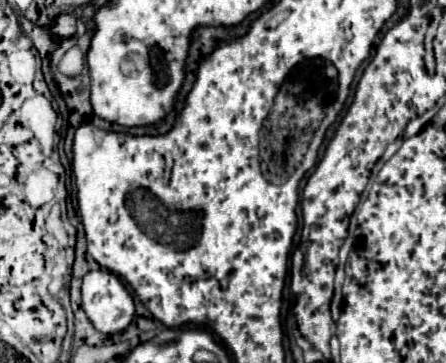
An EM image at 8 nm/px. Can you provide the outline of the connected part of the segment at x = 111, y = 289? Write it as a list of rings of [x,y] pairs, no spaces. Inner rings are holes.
[[[91,270],[83,276],[81,308],[91,324],[105,334],[125,330],[135,314],[131,294],[109,270]]]

